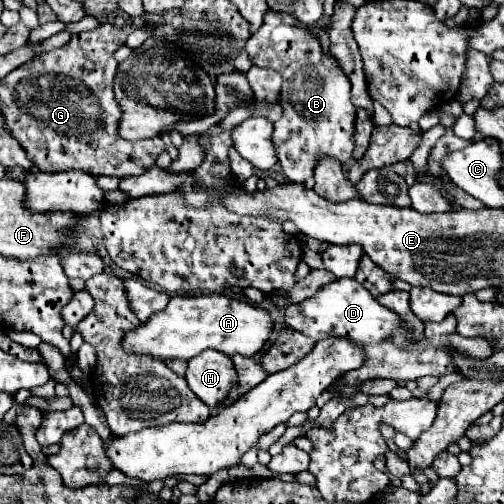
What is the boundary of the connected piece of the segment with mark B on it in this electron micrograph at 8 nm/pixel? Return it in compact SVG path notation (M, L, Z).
M272 10L264 14L264 24L246 42L246 52L252 64L260 68L278 70L284 80L280 92L282 118L274 122L274 144L278 146L278 160L284 176L290 182L304 182L306 178L312 178L318 158L336 158L340 164L346 164L352 158L352 150L354 150L356 108L350 102L350 80L342 72L338 62L320 50L320 42L316 38L312 38L306 30L300 30L296 26L296 18L292 14L272 12Z

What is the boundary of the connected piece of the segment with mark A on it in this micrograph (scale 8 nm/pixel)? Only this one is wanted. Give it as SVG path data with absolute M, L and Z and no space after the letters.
M224 294L206 296L174 296L166 310L154 314L148 322L126 332L122 348L134 354L150 354L162 362L166 360L190 360L196 354L212 348L226 356L242 354L252 356L268 340L272 318L264 308L240 302L240 298L228 298Z

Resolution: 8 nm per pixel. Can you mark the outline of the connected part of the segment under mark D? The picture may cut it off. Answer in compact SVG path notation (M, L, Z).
M350 278L336 280L316 292L312 298L288 306L284 320L290 328L310 336L312 340L350 338L350 342L358 342L364 346L390 342L400 350L416 350L420 344L418 340L410 338L410 328L402 318L398 318L398 314L382 306L364 286L358 286L358 282Z

